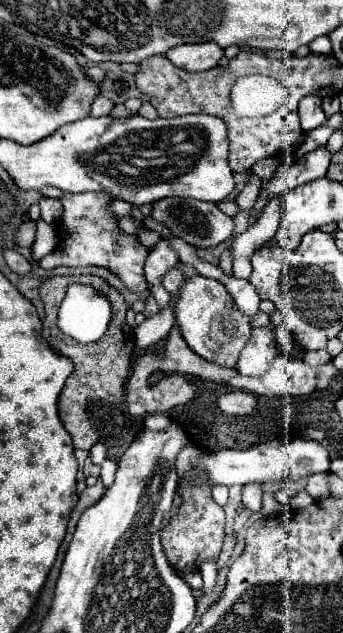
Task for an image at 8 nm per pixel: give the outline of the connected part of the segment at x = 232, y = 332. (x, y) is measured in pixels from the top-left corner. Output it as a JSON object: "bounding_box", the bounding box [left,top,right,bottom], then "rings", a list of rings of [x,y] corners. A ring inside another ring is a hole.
{"bounding_box":[174,275,250,369],"rings":[[[202,275],[188,277],[176,295],[174,307],[176,307],[176,311],[174,311],[176,323],[192,351],[196,351],[200,357],[204,357],[206,361],[216,363],[220,367],[230,369],[236,365],[242,345],[248,341],[248,335],[250,335],[250,321],[246,321],[246,317],[242,317],[238,311],[234,311],[232,299],[220,281],[214,281],[214,279],[208,279]],[[218,323],[232,325],[232,327],[222,327],[222,325],[214,327]]]}

